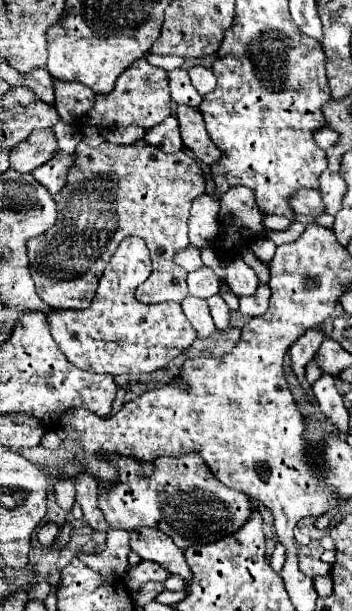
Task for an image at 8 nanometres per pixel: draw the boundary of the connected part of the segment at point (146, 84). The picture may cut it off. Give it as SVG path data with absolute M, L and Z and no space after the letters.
M145 58L133 62L119 78L111 94L99 96L97 106L83 118L83 124L97 124L97 126L131 126L137 124L145 130L163 122L163 118L171 116L171 96L169 96L169 78L165 70L151 66Z

